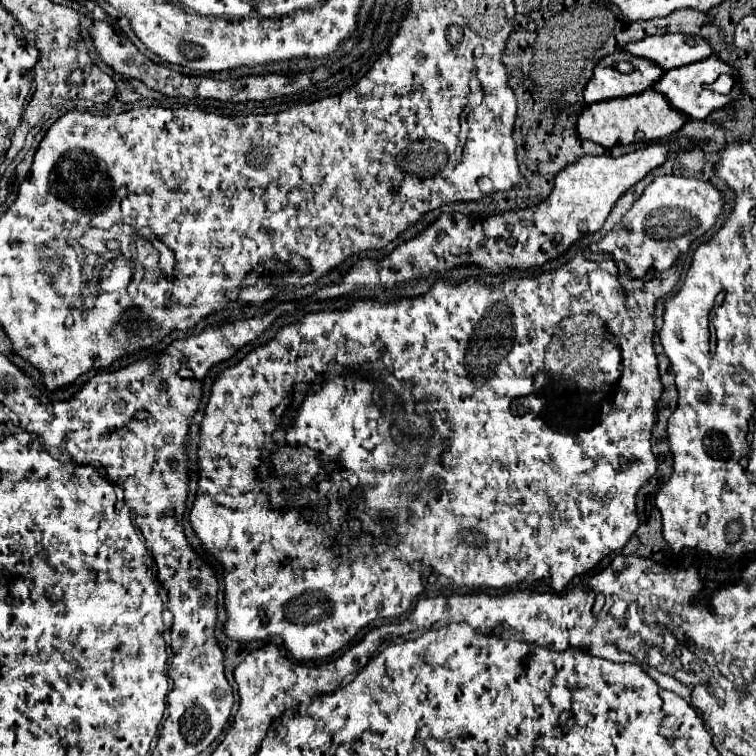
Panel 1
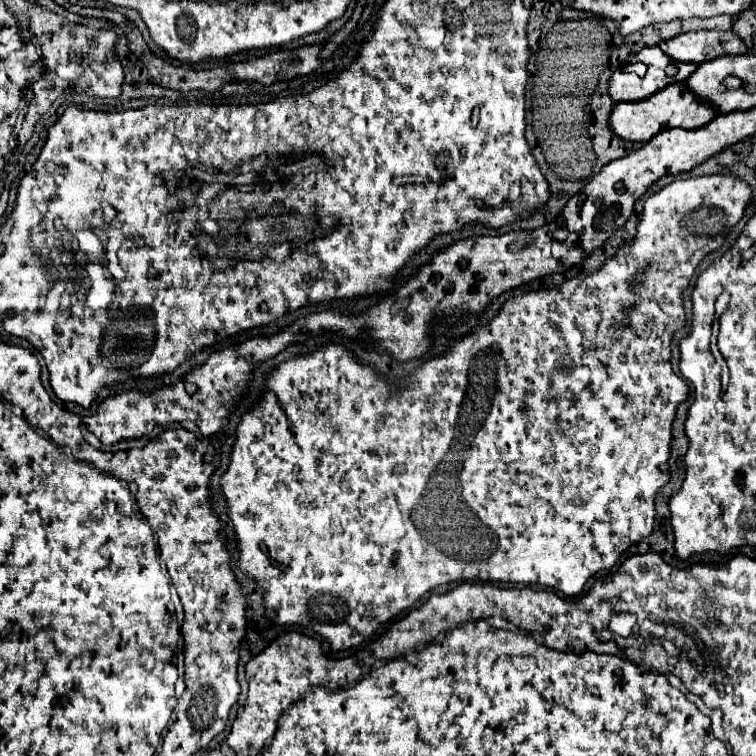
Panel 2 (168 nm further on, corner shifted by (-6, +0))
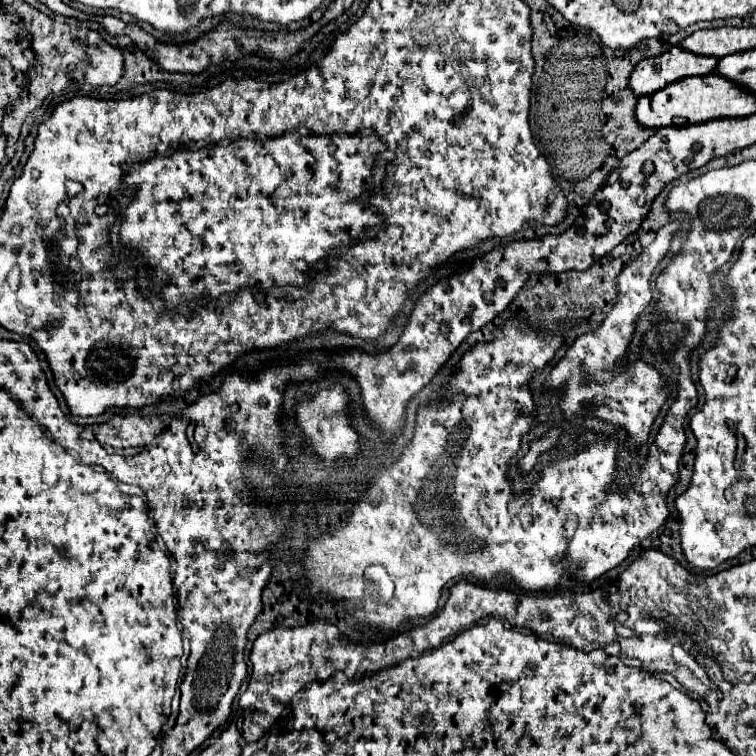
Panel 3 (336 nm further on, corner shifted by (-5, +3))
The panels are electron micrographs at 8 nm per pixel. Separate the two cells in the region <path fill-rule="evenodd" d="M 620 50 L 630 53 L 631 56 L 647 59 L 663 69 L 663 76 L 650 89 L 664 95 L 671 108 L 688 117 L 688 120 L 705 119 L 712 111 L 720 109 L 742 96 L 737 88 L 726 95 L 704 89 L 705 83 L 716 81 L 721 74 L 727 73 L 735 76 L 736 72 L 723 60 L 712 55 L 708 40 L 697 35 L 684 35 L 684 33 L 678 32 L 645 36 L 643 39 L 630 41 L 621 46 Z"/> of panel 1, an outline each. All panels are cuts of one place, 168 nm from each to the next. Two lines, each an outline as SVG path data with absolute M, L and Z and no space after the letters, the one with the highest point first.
M679 32L645 36L621 46L620 50L631 56L647 59L664 72L703 61L712 54L708 40Z
M711 54L710 57L706 57L703 61L697 61L695 64L683 65L683 68L667 70L650 89L653 92L664 95L667 102L670 103L671 108L688 117L688 120L705 119L712 111L720 109L742 96L742 93L737 88L726 95L704 89L703 85L705 83L708 84L716 81L723 73L730 74L731 76L735 76L736 74L731 66Z

